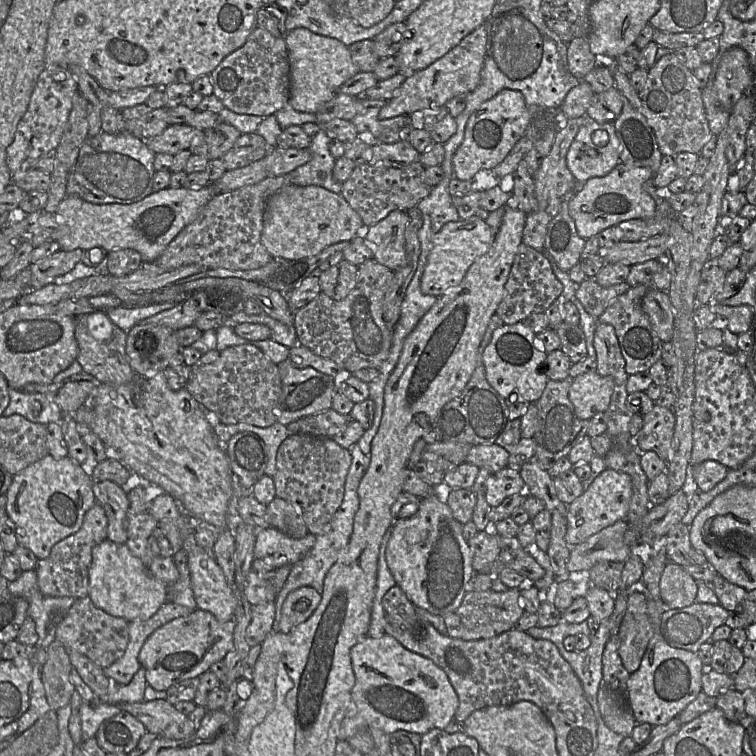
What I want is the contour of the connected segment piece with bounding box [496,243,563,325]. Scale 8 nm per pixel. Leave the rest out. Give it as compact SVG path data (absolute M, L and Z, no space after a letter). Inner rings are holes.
M521 243L515 255L505 294L496 313L504 324L512 325L524 321L534 313L545 313L547 308L561 296L563 286L554 274L546 254Z

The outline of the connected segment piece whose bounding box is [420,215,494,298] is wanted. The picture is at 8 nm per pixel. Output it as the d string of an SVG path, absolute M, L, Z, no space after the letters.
M476 215L446 223L432 239L432 249L421 278L422 293L439 298L458 286L473 262L488 252L493 241L490 227Z

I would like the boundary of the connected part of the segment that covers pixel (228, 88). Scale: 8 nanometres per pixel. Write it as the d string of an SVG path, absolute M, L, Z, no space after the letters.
M257 26L246 42L228 54L210 73L213 94L224 107L238 114L274 115L290 96L290 65L286 41Z

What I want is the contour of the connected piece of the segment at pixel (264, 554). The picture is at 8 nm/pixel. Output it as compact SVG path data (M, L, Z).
M273 527L259 529L255 538L254 559L261 558L276 568L292 566L310 551L315 542L316 535L312 533L295 539Z

